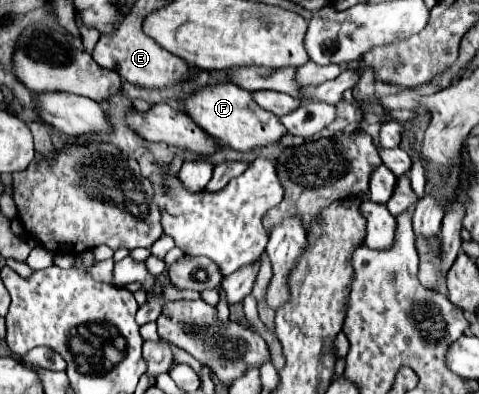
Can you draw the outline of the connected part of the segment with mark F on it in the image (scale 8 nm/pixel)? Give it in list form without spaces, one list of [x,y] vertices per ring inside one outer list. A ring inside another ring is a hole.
[[[229,82],[225,86],[201,88],[193,96],[179,102],[179,108],[185,110],[209,136],[213,136],[221,144],[227,144],[227,146],[231,146],[235,150],[241,150],[241,152],[251,152],[255,148],[275,144],[287,134],[285,126],[281,124],[281,120],[273,112],[263,110],[253,100],[251,92],[239,88],[233,82]]]

